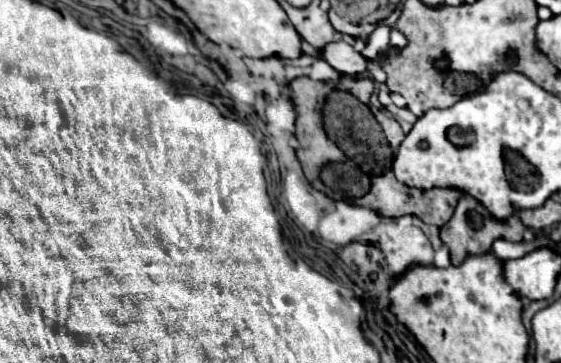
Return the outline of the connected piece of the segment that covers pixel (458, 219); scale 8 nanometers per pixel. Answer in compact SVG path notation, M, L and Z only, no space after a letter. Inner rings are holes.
M463 195L459 199L459 205L453 213L453 217L441 227L441 241L449 247L451 251L451 263L453 265L461 265L461 261L469 255L481 255L481 253L487 253L491 243L495 239L507 239L507 241L523 241L523 233L525 233L525 227L523 223L519 221L517 215L511 215L507 217L507 221L499 221L499 219L493 219L489 217L487 209L475 201L471 195ZM473 225L477 229L473 229Z

